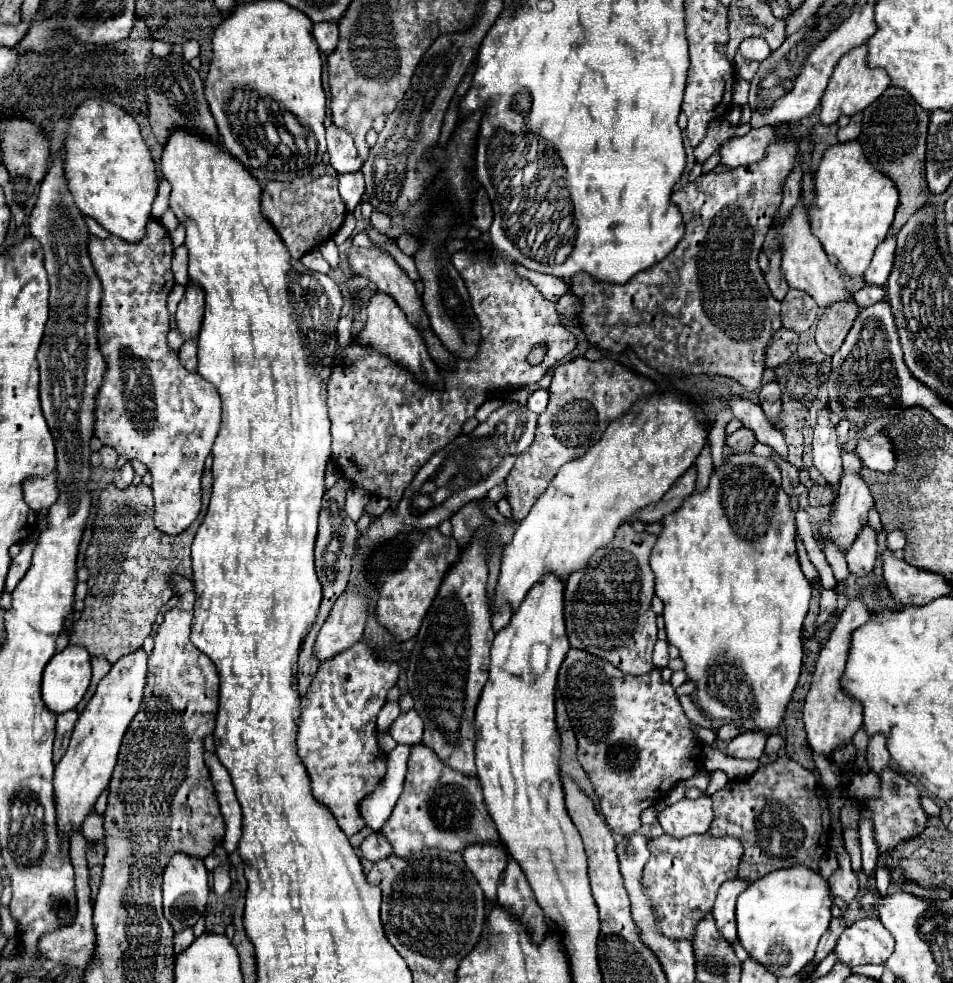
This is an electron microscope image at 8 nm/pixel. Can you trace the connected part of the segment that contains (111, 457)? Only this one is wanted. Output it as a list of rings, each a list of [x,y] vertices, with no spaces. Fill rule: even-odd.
[[[104,446],[102,450],[100,450],[100,456],[102,456],[102,466],[104,468],[116,468],[116,462],[118,462],[118,454],[116,454],[116,450],[114,448],[110,448],[110,446]]]

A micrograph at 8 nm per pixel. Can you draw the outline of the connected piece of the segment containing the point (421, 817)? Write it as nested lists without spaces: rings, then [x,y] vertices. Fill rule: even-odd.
[[[416,744],[410,752],[404,792],[402,792],[392,816],[388,818],[388,824],[384,824],[384,828],[380,832],[390,840],[396,856],[406,856],[412,850],[420,850],[420,848],[440,848],[440,850],[450,850],[450,852],[464,850],[466,846],[480,842],[480,836],[476,832],[484,832],[484,834],[488,832],[486,840],[498,840],[498,832],[496,832],[494,824],[490,824],[490,816],[484,806],[482,788],[480,788],[478,778],[468,778],[468,776],[464,778],[462,774],[452,772],[450,768],[440,764],[440,760],[436,760],[436,756],[430,748],[424,748],[422,744]]]

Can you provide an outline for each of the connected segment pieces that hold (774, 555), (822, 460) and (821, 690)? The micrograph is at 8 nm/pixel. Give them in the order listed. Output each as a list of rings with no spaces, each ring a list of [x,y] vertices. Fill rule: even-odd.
[[[728,452],[722,460],[722,466],[710,474],[710,484],[704,492],[692,492],[680,506],[680,510],[668,514],[662,518],[662,532],[658,534],[658,540],[652,548],[650,554],[650,566],[656,574],[656,596],[664,604],[664,620],[666,620],[666,634],[668,642],[674,644],[680,650],[680,658],[686,664],[686,674],[690,680],[694,680],[696,686],[696,702],[702,708],[704,714],[708,714],[714,720],[726,720],[734,722],[740,732],[776,732],[786,706],[790,702],[790,696],[796,688],[796,682],[800,678],[800,664],[802,664],[802,642],[800,642],[800,632],[802,632],[802,622],[808,612],[808,604],[812,598],[812,588],[806,576],[800,570],[798,562],[798,552],[796,552],[796,520],[794,512],[790,508],[790,494],[786,494],[780,486],[780,468],[772,458],[762,458],[756,456],[754,452]],[[732,670],[744,670],[744,674],[736,672],[734,678],[730,678]]]
[[[822,408],[818,412],[818,420],[814,426],[812,454],[814,454],[814,466],[818,468],[818,472],[828,480],[828,484],[838,488],[838,480],[842,474],[842,458],[840,458],[836,428],[830,422],[828,408]]]
[[[856,596],[854,600],[848,602],[846,612],[840,616],[828,642],[820,650],[814,680],[812,680],[812,686],[810,686],[810,692],[806,696],[806,704],[804,704],[804,724],[806,724],[808,742],[818,754],[830,756],[836,748],[842,748],[846,742],[850,742],[854,732],[862,726],[862,704],[842,690],[840,678],[844,674],[844,666],[848,660],[852,632],[858,630],[868,620],[870,620],[870,612],[862,604],[862,596]]]

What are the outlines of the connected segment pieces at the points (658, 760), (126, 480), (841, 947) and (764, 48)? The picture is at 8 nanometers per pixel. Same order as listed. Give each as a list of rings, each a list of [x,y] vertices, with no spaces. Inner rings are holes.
[[[570,648],[558,674],[558,688],[562,692],[572,728],[576,730],[578,762],[586,770],[594,792],[600,796],[602,814],[608,826],[620,836],[638,832],[642,826],[642,810],[646,810],[658,800],[664,800],[678,782],[692,778],[702,766],[702,744],[692,728],[692,722],[686,718],[672,684],[662,680],[658,668],[644,676],[630,676],[620,672],[606,660]]]
[[[126,462],[122,468],[116,470],[114,484],[116,484],[116,488],[128,488],[130,482],[132,482],[132,478],[134,478],[134,470],[132,470],[132,466]]]
[[[864,918],[846,928],[834,952],[848,966],[882,964],[894,952],[894,940],[878,918]]]
[[[746,38],[742,44],[740,44],[740,52],[746,60],[766,60],[768,54],[770,54],[770,48],[766,44],[764,38]]]

